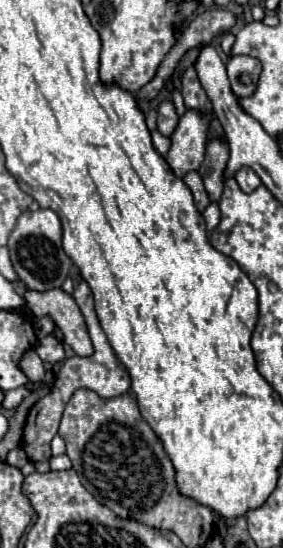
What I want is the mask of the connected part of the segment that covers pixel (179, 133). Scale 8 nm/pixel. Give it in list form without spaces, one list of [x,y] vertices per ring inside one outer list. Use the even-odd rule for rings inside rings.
[[[187,110],[179,118],[179,126],[171,136],[171,148],[165,162],[175,176],[183,178],[189,170],[197,170],[205,156],[207,128],[211,116],[201,116],[197,110]]]

